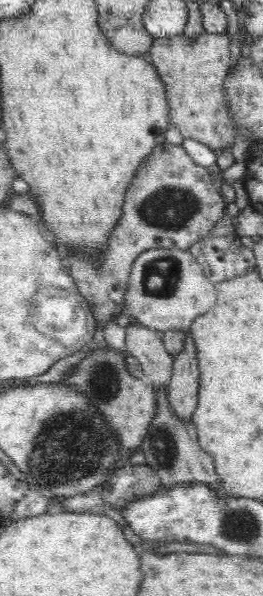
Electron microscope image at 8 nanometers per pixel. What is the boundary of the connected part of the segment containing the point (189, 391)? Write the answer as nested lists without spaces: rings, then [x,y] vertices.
[[[186,331],[184,348],[175,356],[173,376],[167,386],[171,411],[182,420],[190,420],[198,404],[198,362],[194,344]]]

